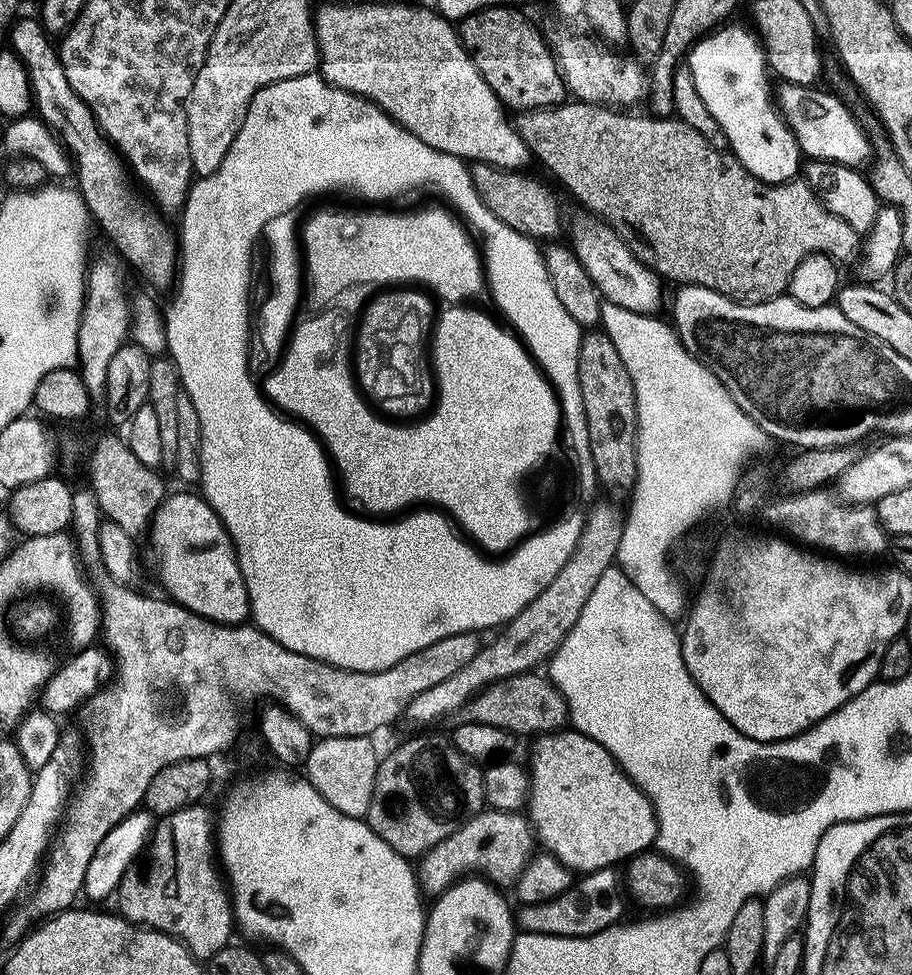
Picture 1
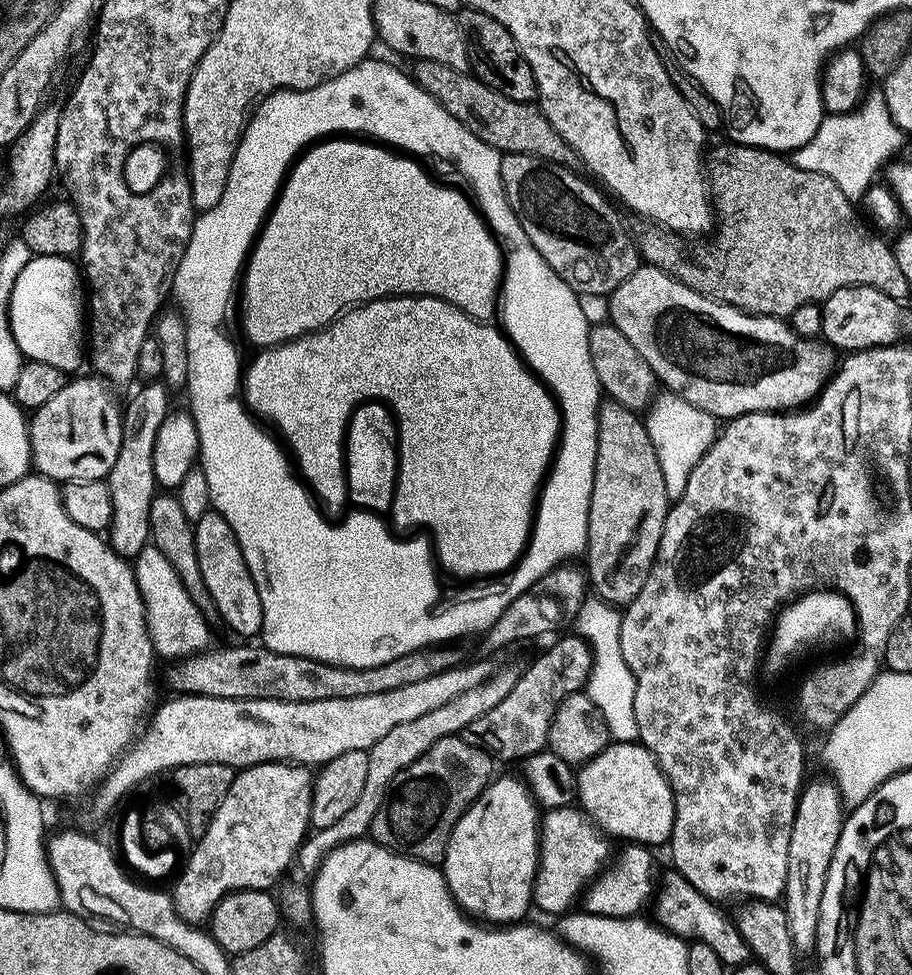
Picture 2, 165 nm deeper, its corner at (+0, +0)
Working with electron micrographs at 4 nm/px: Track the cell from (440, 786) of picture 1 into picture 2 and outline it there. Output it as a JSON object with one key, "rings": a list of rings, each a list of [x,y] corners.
{"rings":[[[460,736],[438,742],[414,766],[406,766],[394,778],[382,810],[374,818],[371,839],[399,856],[439,865],[448,853],[448,843],[458,822],[492,783],[496,768],[497,761],[482,750],[474,750]]]}

